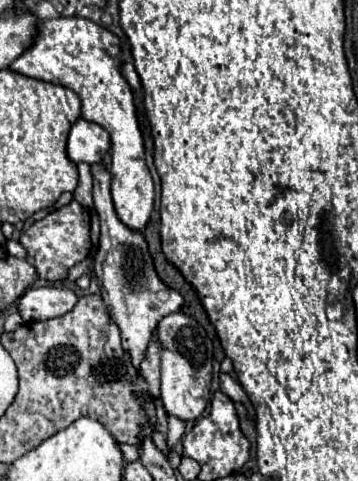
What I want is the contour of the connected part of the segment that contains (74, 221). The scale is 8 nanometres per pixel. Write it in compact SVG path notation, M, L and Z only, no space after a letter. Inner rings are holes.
M77 200L69 202L63 208L51 210L45 218L39 222L33 222L19 240L27 248L27 260L33 262L37 272L49 282L61 282L65 280L69 268L83 262L91 250L89 240L89 210L83 208Z

